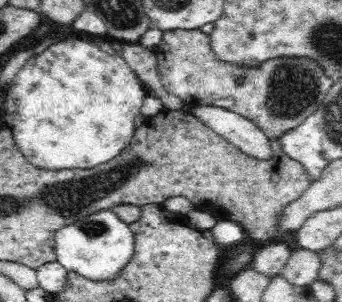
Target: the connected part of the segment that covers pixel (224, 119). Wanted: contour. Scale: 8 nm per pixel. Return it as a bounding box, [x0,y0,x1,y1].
[191,105,273,159]

